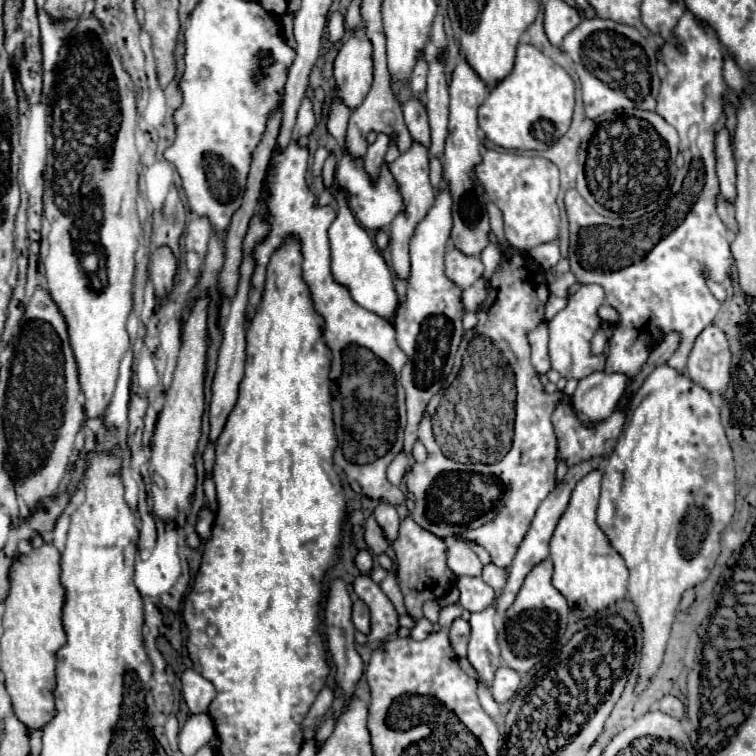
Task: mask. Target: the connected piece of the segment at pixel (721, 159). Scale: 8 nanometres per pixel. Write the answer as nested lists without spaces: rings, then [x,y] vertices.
[[[726,128],[716,136],[716,170],[720,178],[720,194],[726,202],[732,204],[736,200],[736,164]]]

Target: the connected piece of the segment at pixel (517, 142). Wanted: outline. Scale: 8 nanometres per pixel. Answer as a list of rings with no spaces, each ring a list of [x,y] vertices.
[[[518,44],[514,70],[490,90],[478,110],[478,124],[490,142],[506,150],[546,150],[568,132],[572,114],[574,80],[568,72],[536,46]]]

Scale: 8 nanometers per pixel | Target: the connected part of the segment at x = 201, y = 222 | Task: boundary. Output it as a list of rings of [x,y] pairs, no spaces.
[[[194,218],[188,222],[188,232],[186,232],[186,266],[188,270],[200,278],[202,264],[206,258],[208,250],[208,238],[210,238],[210,224],[206,218]]]

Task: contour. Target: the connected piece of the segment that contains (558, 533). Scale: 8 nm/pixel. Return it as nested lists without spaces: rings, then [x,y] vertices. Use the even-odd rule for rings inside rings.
[[[594,470],[576,484],[570,504],[550,540],[550,560],[554,564],[552,586],[564,594],[570,610],[578,614],[580,620],[594,618],[626,596],[628,568],[624,566],[620,554],[616,554],[616,550],[610,546],[606,534],[596,526],[600,482],[602,472]]]

